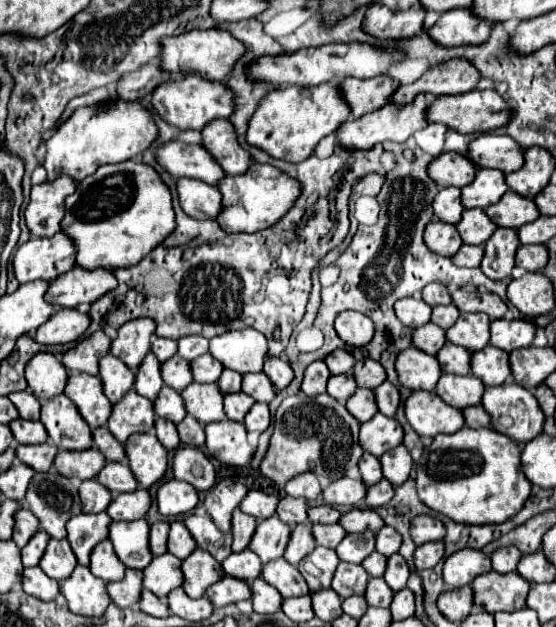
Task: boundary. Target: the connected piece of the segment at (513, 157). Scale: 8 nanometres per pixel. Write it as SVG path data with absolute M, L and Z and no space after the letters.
M481 134L469 144L471 160L481 168L497 168L511 174L523 166L523 148L507 134Z

